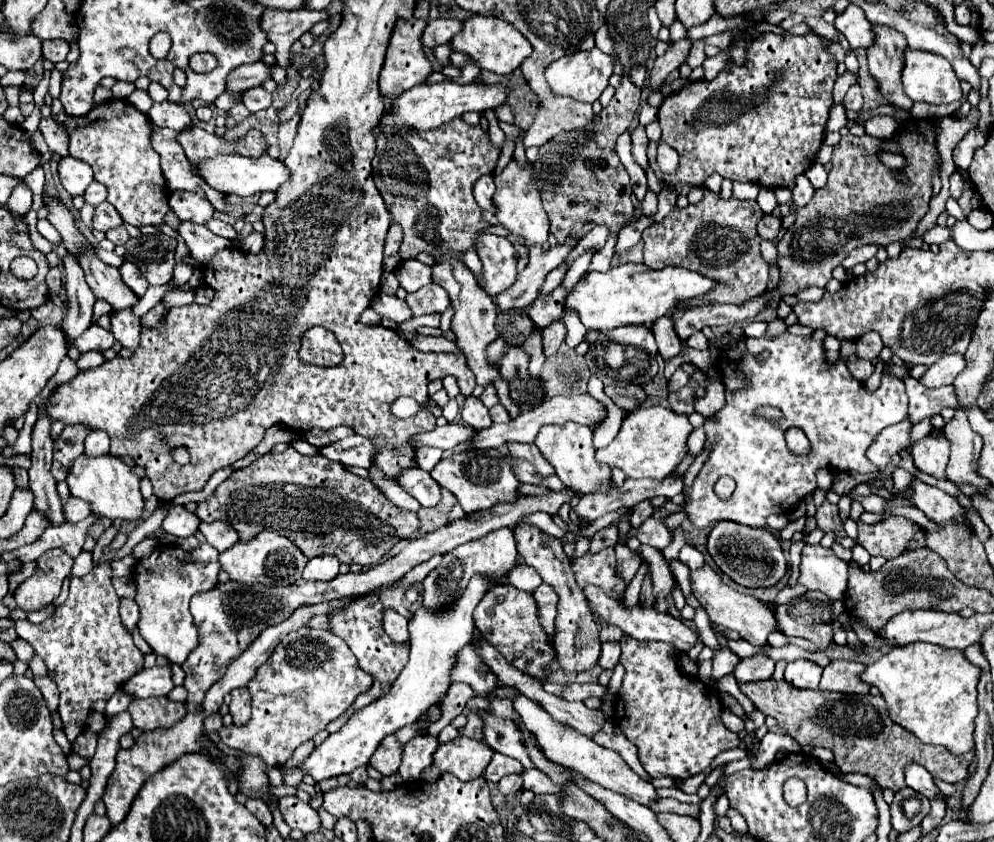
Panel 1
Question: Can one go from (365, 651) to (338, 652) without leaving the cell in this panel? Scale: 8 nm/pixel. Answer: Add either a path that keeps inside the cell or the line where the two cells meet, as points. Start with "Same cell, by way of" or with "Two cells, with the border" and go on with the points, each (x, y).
Two cells, with the border (374, 678), (373, 675), (370, 675), (367, 671), (362, 671), (357, 666), (357, 659), (352, 651), (349, 650), (348, 644), (327, 630)

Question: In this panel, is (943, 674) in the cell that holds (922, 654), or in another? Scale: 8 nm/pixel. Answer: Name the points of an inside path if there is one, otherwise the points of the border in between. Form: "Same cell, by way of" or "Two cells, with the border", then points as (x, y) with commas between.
Same cell, by way of (935, 663)

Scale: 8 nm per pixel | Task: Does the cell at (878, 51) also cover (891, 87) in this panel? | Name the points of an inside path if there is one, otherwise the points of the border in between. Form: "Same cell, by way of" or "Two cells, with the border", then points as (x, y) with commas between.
Same cell, by way of (885, 69)

